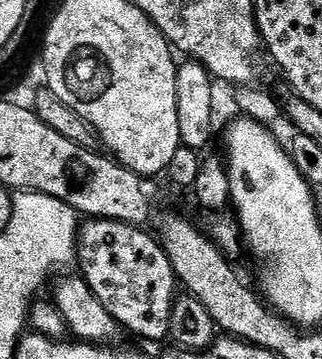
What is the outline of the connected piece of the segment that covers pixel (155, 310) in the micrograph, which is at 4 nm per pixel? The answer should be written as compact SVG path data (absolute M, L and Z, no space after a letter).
M91 217L81 223L78 231L77 261L82 262L81 277L96 292L96 300L108 308L119 327L131 330L146 340L166 340L169 337L174 300L178 296L178 281L171 260L161 243L146 232L141 225L118 222L116 219Z

